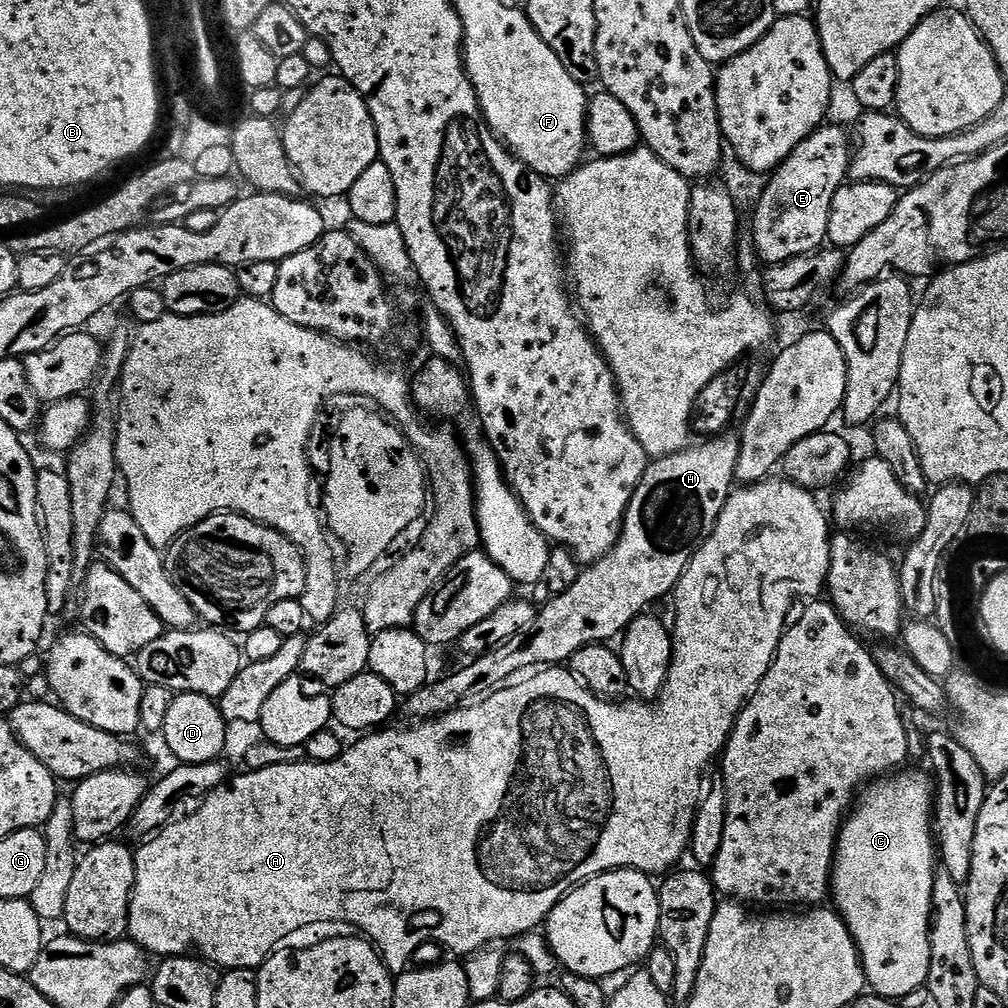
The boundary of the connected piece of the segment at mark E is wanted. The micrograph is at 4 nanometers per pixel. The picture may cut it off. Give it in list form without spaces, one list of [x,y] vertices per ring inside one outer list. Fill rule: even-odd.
[[[831,122],[798,142],[779,168],[767,177],[768,185],[752,216],[752,244],[765,265],[781,264],[825,247],[834,194],[849,179],[854,148],[850,136]]]

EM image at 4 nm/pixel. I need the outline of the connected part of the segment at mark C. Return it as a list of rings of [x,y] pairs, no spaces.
[[[897,770],[887,778],[877,778],[871,783],[867,785],[859,793],[858,799],[855,801],[854,807],[849,811],[845,821],[840,825],[840,837],[836,840],[836,857],[832,859],[832,883],[830,885],[830,900],[834,905],[835,911],[839,912],[840,917],[844,919],[844,925],[848,927],[850,930],[850,934],[854,938],[854,942],[856,943],[856,948],[860,951],[860,961],[862,962],[862,966],[864,967],[864,978],[867,984],[867,987],[871,989],[871,991],[876,992],[880,996],[885,996],[886,998],[890,998],[894,1001],[900,1001],[900,999],[906,994],[910,994],[914,990],[918,990],[919,988],[925,987],[928,982],[928,975],[930,974],[930,964],[931,964],[931,946],[930,946],[930,938],[929,938],[929,928],[931,927],[931,918],[932,918],[932,908],[931,908],[931,892],[934,890],[934,882],[935,882],[935,874],[938,867],[938,848],[934,843],[934,801],[936,798],[936,789],[934,787],[934,780],[931,775],[927,771],[924,772],[904,772],[908,770]]]

